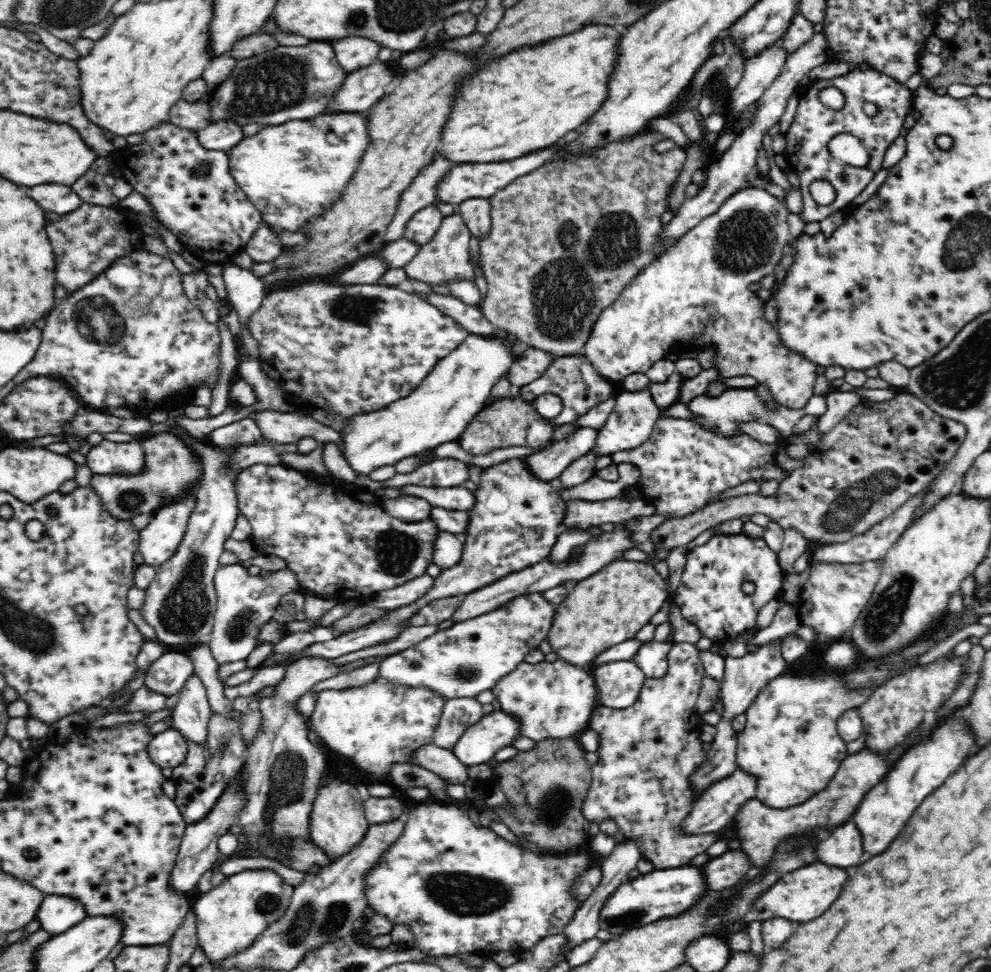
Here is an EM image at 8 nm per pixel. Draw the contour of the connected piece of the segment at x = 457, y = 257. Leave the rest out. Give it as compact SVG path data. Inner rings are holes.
M455 206L453 214L444 216L440 229L434 232L432 239L426 244L422 245L422 250L414 256L410 263L405 266L406 274L410 278L422 280L425 283L442 284L446 280L452 278L474 278L474 270L470 265L469 254L469 238L470 229L464 223L464 217L460 213L460 208Z

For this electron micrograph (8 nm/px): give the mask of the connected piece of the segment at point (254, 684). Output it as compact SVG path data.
M259 667L254 671L250 681L240 684L240 686L226 688L224 693L230 701L236 698L250 698L258 694L267 687L278 687L278 684L286 678L286 667Z

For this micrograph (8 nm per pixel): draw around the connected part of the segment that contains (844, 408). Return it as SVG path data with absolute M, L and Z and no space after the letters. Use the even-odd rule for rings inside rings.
M856 388L850 392L832 389L826 393L825 399L827 411L822 416L819 416L816 426L818 442L850 412L853 406L861 402L860 397L856 393Z

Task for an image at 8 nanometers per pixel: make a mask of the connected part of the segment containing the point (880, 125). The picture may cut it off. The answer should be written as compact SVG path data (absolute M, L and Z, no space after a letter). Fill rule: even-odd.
M854 68L845 75L817 79L799 93L794 120L785 132L786 147L783 157L788 160L789 167L799 177L804 202L804 210L800 217L806 224L812 222L819 224L836 212L845 211L868 188L868 184L874 180L874 175L884 168L882 164L886 150L898 136L901 136L900 132L905 128L904 120L914 110L915 98L914 90L908 88L904 82L898 82L895 78L873 68ZM826 86L835 86L846 95L842 110L830 110L820 102L818 92ZM868 102L877 108L872 116L864 113L864 105ZM842 133L852 134L862 141L870 154L870 162L866 168L850 166L832 156L828 143L834 136ZM816 180L828 181L836 189L836 200L832 205L819 206L812 199L809 188Z

